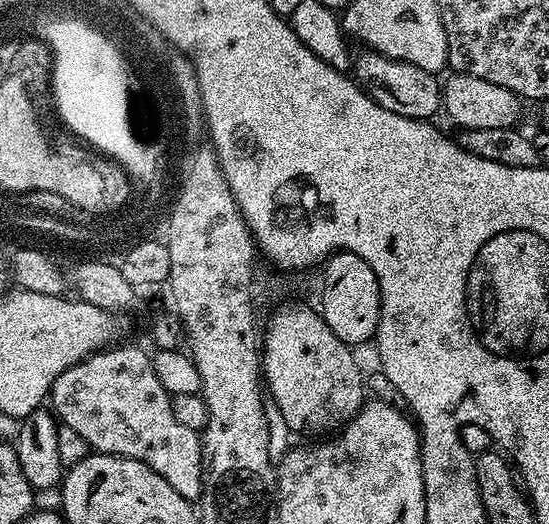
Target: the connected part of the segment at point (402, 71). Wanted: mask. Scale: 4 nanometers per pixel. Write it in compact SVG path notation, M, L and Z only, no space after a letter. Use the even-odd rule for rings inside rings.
M368 49L362 50L362 55L352 60L351 75L359 84L366 95L371 96L383 109L391 109L391 113L399 113L408 119L432 120L436 111L440 112L443 107L443 83L434 72L427 69L419 69L419 65L404 63L398 59L392 59L386 55L381 55L377 51Z

